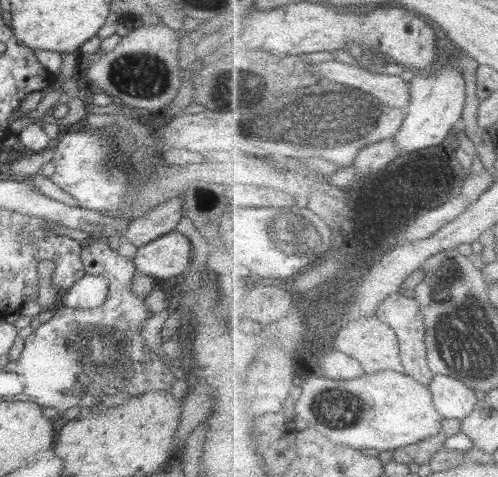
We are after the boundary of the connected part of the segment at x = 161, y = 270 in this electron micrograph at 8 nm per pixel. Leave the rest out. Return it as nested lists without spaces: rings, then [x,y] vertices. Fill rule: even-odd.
[[[174,230],[138,247],[132,260],[138,272],[156,280],[165,280],[187,274],[195,260],[191,255],[192,248],[188,238]]]

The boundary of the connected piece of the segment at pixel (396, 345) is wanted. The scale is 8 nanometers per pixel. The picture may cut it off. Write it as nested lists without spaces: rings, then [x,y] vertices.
[[[372,316],[372,318],[362,318],[358,322],[352,322],[348,324],[340,336],[336,338],[336,348],[358,358],[362,364],[364,364],[364,370],[368,374],[376,374],[380,370],[392,370],[396,372],[402,372],[406,374],[406,366],[402,362],[403,358],[401,354],[401,341],[394,328],[390,327],[390,324],[382,322],[378,316]]]

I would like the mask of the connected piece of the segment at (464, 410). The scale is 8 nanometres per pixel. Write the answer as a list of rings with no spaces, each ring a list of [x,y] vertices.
[[[438,374],[434,384],[430,386],[438,410],[445,416],[446,420],[456,418],[463,421],[473,414],[474,409],[481,401],[476,396],[476,389],[466,384],[464,380],[458,380],[448,374]]]

